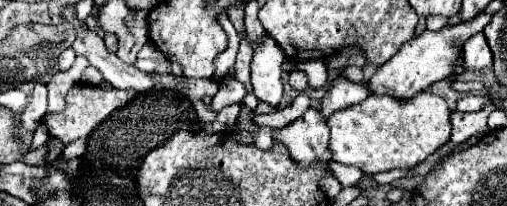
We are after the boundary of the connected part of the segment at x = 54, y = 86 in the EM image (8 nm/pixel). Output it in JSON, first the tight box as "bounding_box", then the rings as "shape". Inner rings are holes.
{"bounding_box":[47,58,89,112],"shape":[[[77,58],[75,60],[75,64],[69,68],[69,70],[65,70],[65,72],[57,72],[53,78],[51,78],[51,82],[47,84],[47,88],[49,88],[49,108],[47,108],[47,112],[51,110],[51,112],[57,112],[57,110],[63,110],[63,102],[65,100],[61,100],[61,98],[65,98],[65,94],[69,92],[69,88],[71,86],[75,86],[79,80],[81,80],[81,74],[83,74],[83,70],[89,66],[89,62],[85,60],[85,58]]]}

